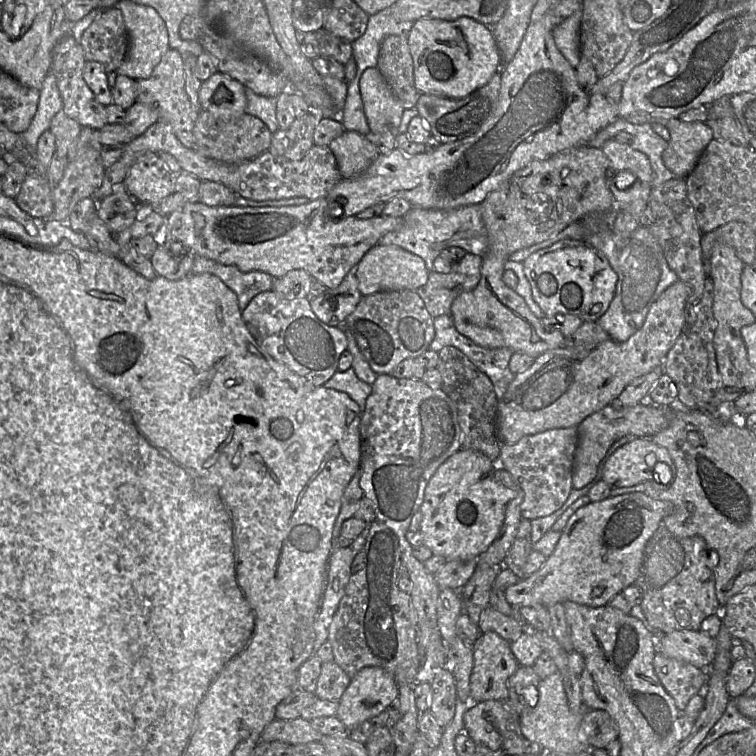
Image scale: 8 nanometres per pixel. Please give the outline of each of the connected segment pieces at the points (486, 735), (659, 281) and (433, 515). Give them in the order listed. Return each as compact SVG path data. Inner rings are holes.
M484 702L468 708L463 717L464 731L476 745L483 745L491 750L498 750L502 744L499 732L490 721L483 717Z
M614 208L609 212L592 212L583 216L579 221L586 231L586 239L582 241L601 251L618 275L614 298L607 311L597 322L611 339L617 342L625 342L642 327L649 309L662 292L679 278L669 267L664 257L662 247L647 226L639 225L630 237L621 237L614 232L613 224L616 219L617 210L618 209Z
M461 448L458 452L450 456L443 464L441 464L436 472L433 474L424 492L424 500L420 507L420 511L422 512L422 520L420 525L420 531L423 534L423 545L428 547L433 555L439 555L446 558L447 561L450 560L460 560L460 561L468 561L468 560L477 560L477 557L487 550L487 548L492 544L492 542L497 538L500 529L503 524L505 509L510 500L517 496L517 491L503 485L498 480L498 467L500 467L497 462L493 462L483 453Z

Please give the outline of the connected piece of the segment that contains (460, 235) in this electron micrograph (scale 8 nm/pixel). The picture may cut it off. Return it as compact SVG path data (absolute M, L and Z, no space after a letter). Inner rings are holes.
M481 204L467 205L451 210L411 207L404 216L403 225L385 234L380 245L397 245L420 256L429 271L434 271L434 260L450 246L463 248L467 253L483 256L488 248L488 236L481 214Z

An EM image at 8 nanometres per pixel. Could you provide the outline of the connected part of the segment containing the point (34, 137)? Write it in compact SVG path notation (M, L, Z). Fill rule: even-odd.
M49 71L40 90L37 112L28 129L21 134L30 148L36 149L40 136L50 129L53 117L62 109L63 101L56 76Z

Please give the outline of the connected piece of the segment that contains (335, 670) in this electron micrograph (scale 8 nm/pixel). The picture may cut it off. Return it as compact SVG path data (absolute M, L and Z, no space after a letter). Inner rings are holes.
M334 660L322 663L315 695L321 700L339 702L350 680Z

